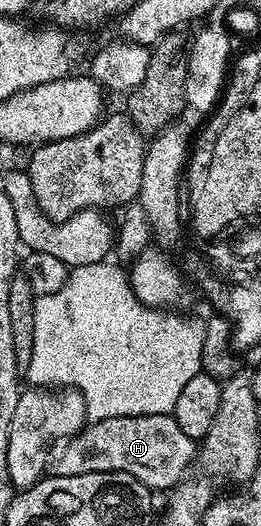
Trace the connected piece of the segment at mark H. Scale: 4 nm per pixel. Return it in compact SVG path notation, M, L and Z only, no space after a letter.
M173 413L145 414L144 416L116 416L108 420L93 422L87 425L74 439L71 439L55 466L52 466L53 475L76 476L87 475L88 472L128 472L136 476L152 492L158 490L169 491L187 477L186 469L196 462L196 442L180 428Z

